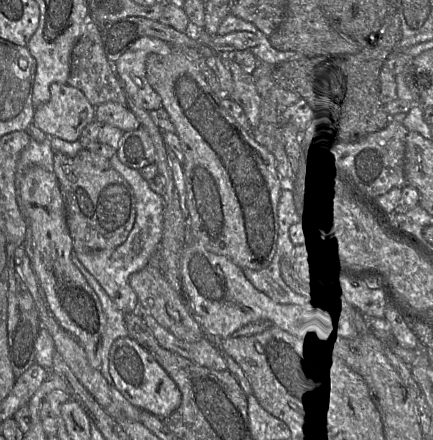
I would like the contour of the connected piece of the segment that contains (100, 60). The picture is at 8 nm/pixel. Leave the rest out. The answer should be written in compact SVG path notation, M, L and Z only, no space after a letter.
M93 20L85 23L80 38L72 50L70 72L66 84L80 90L94 107L106 102L115 102L127 107L126 93L120 85L114 65L104 54L99 26Z

